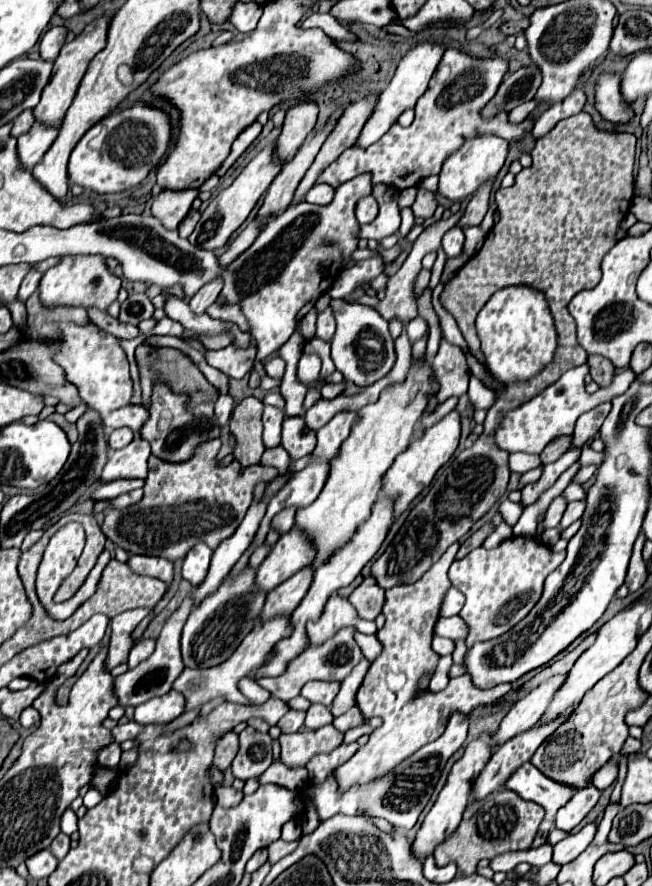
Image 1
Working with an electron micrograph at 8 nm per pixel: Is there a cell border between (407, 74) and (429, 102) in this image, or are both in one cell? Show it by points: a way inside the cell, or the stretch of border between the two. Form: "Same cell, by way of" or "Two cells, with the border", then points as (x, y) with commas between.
Two cells, with the border (414, 109), (420, 95), (423, 95), (425, 90), (428, 89), (429, 82), (446, 49)

